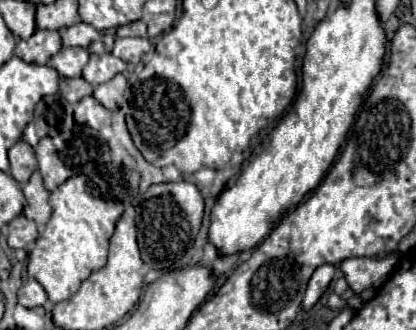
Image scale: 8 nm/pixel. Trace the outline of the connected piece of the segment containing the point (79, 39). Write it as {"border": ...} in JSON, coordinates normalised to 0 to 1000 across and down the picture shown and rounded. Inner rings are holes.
{"border":[[[192,64],[173,82],[159,82],[144,94],[154,136],[163,142],[212,142],[221,124],[236,124],[245,112],[245,100],[236,88],[226,88],[221,76]]]}

